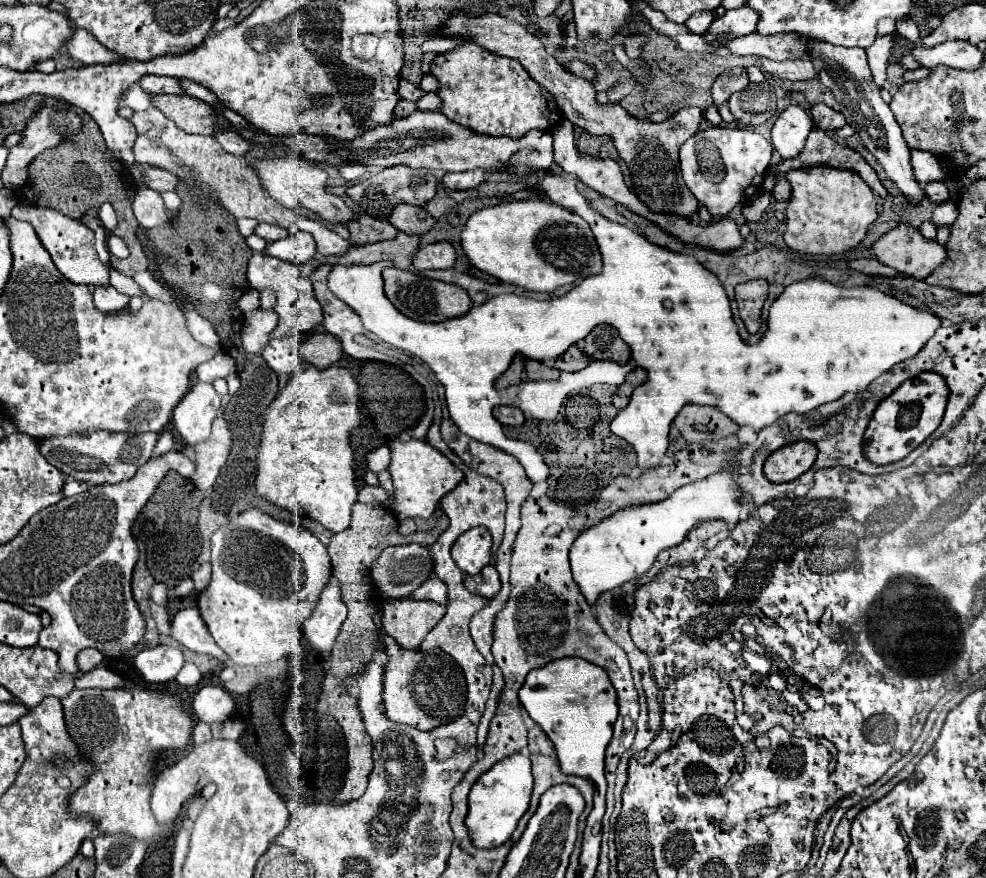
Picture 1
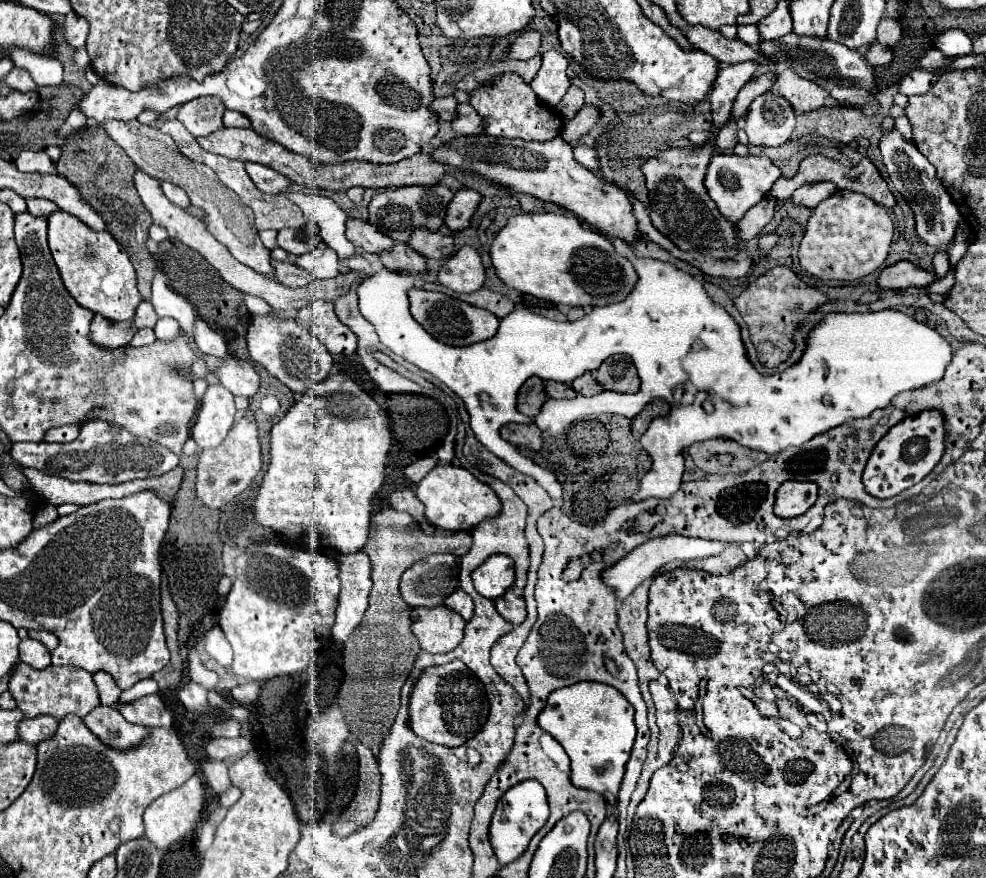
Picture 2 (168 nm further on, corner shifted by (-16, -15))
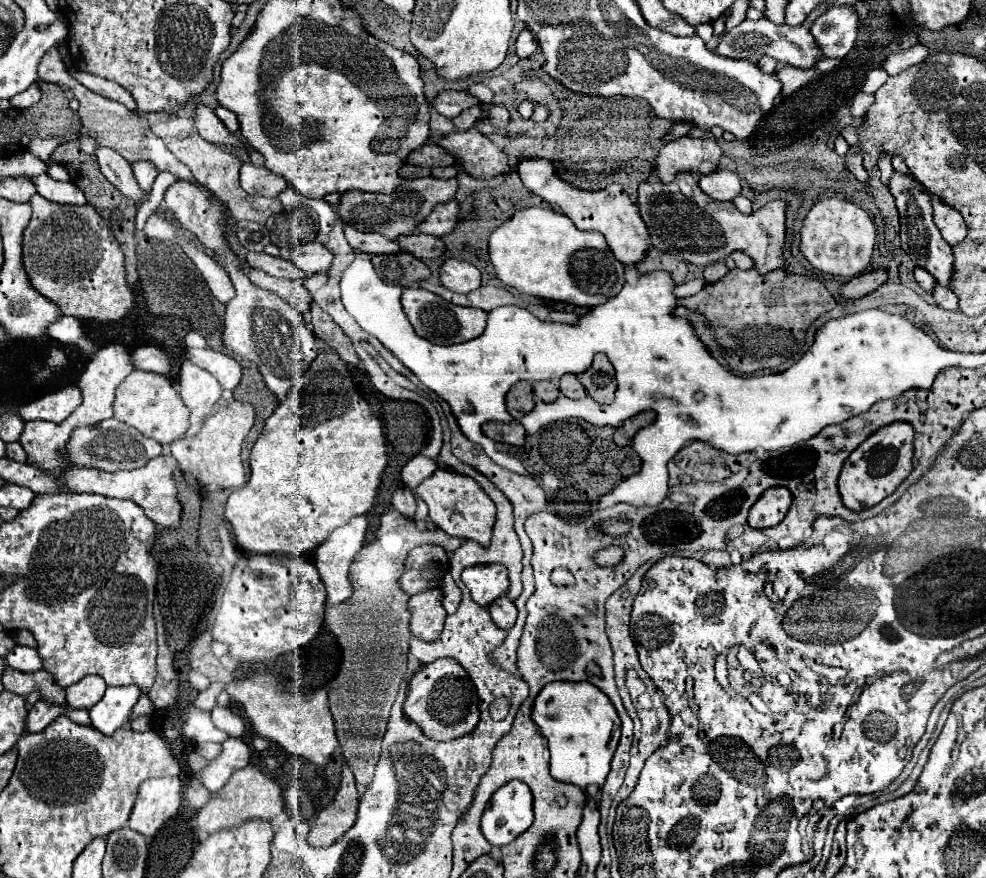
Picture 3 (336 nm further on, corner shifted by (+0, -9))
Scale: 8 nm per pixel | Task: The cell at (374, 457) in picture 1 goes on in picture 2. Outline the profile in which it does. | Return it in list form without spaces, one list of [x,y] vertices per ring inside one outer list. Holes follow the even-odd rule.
[[[424,457],[424,459],[418,459],[416,463],[408,465],[404,473],[406,473],[406,477],[408,477],[412,483],[420,483],[436,465],[438,465],[438,463],[436,463],[432,457]]]

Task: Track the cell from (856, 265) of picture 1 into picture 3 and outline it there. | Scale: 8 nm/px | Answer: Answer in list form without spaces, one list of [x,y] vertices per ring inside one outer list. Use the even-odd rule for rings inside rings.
[[[934,283],[934,289],[932,289],[932,297],[936,299],[936,303],[948,311],[958,311],[958,297],[950,291],[950,289],[944,289],[942,285],[936,285]]]

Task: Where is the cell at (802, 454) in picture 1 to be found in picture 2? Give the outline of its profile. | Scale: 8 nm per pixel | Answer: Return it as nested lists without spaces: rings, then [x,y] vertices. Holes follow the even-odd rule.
[[[786,481],[776,491],[776,505],[774,513],[782,519],[792,519],[806,513],[818,497],[816,483],[800,483],[800,481]]]

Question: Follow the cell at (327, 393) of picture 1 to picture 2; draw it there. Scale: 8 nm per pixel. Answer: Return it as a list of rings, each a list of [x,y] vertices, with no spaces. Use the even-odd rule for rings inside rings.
[[[330,373],[324,381],[316,383],[314,387],[310,387],[302,399],[290,407],[290,411],[272,427],[272,437],[270,437],[270,463],[268,463],[268,471],[262,479],[262,485],[258,489],[258,495],[254,499],[254,517],[256,523],[260,523],[262,527],[268,527],[274,533],[280,533],[280,536],[289,541],[304,546],[312,551],[319,551],[321,548],[332,548],[340,553],[352,553],[358,551],[360,547],[364,547],[366,539],[368,539],[368,529],[370,529],[370,517],[372,517],[372,499],[374,495],[380,491],[384,479],[386,479],[386,463],[388,463],[388,453],[392,447],[392,433],[390,433],[390,419],[384,413],[384,410],[378,407],[378,403],[362,391],[362,387],[358,383],[354,383],[350,377],[342,375],[342,373]]]

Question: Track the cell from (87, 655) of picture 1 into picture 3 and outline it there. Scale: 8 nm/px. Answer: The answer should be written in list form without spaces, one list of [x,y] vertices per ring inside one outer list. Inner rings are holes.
[[[86,675],[84,679],[80,679],[78,683],[70,685],[66,689],[66,701],[68,705],[72,707],[84,707],[84,709],[90,709],[92,705],[96,705],[102,695],[106,691],[106,683],[100,675]]]

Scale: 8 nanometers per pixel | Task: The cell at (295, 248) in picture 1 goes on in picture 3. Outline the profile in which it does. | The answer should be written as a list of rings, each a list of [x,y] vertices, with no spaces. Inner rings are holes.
[[[316,241],[294,247],[290,255],[290,261],[298,265],[306,275],[328,271],[332,259],[334,259],[332,253],[322,243],[316,243]]]

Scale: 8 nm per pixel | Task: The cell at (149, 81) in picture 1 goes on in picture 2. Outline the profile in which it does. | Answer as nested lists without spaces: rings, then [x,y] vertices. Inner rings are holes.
[[[198,97],[180,107],[178,121],[182,121],[184,127],[194,137],[206,137],[212,131],[218,131],[224,127],[222,123],[224,111],[226,107],[218,97]]]

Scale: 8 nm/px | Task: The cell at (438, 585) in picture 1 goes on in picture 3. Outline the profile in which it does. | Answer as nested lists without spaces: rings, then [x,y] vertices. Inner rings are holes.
[[[450,575],[444,579],[442,593],[444,593],[442,605],[444,605],[446,613],[456,613],[456,609],[458,609],[458,605],[460,605],[460,599],[462,599],[462,593],[460,593],[458,585],[454,583],[454,579],[452,579]]]

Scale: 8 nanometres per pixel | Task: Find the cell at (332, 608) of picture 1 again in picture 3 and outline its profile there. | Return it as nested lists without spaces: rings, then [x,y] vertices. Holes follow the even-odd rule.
[[[364,515],[354,517],[348,525],[336,529],[318,549],[316,549],[316,559],[314,565],[322,577],[322,583],[326,585],[326,607],[336,607],[344,603],[352,595],[352,581],[350,581],[350,567],[352,561],[356,559],[356,553],[364,545],[364,535],[366,535],[368,521]]]

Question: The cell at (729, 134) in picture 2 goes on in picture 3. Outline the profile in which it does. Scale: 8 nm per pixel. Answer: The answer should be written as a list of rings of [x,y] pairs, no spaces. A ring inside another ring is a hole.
[[[678,137],[670,141],[656,157],[656,175],[660,181],[672,181],[678,171],[712,173],[718,167],[722,149],[714,137]]]

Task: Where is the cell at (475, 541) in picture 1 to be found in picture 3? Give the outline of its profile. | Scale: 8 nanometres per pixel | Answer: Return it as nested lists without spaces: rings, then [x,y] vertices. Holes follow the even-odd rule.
[[[500,563],[472,565],[464,569],[462,581],[470,589],[472,599],[482,607],[488,607],[496,597],[508,591],[508,573]]]

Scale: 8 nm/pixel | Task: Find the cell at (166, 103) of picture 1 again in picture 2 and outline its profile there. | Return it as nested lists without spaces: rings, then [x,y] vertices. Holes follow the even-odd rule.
[[[224,127],[224,129],[208,135],[208,137],[200,137],[198,143],[202,149],[216,153],[216,155],[222,155],[222,157],[228,157],[228,159],[268,165],[268,167],[276,169],[278,173],[286,175],[288,179],[292,179],[294,183],[308,187],[308,189],[320,187],[326,191],[346,191],[350,187],[388,189],[388,187],[408,187],[408,185],[436,185],[436,183],[440,183],[440,179],[446,173],[446,167],[442,163],[434,161],[430,153],[416,153],[416,155],[402,159],[398,163],[392,163],[392,165],[372,165],[366,161],[346,161],[346,163],[338,163],[338,165],[314,167],[308,157],[290,153],[288,149],[278,145],[276,141],[266,139],[264,135],[258,135],[254,129],[228,129],[228,127]]]

